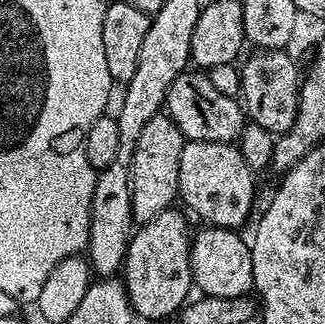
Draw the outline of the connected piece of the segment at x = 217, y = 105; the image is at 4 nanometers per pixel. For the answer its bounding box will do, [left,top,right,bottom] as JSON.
[166,72,246,143]

